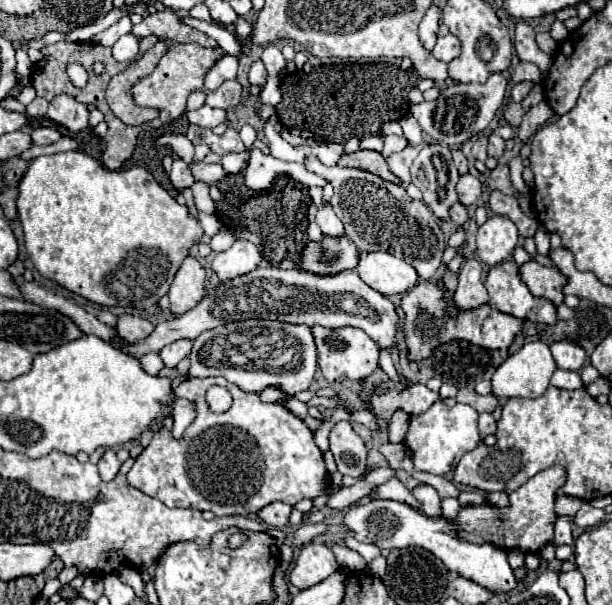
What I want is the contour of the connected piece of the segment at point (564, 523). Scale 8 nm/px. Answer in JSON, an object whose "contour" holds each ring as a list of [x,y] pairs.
{"contour":[[[558,517],[554,523],[554,545],[572,545],[572,541],[570,517]]]}

